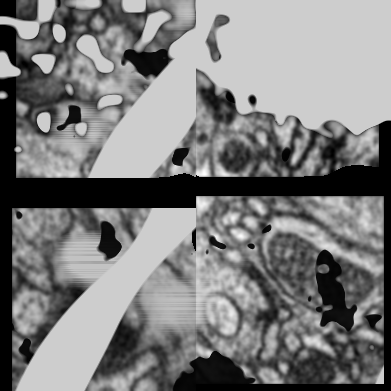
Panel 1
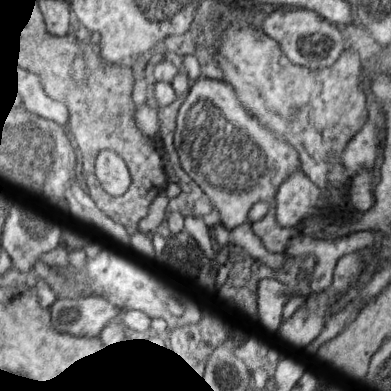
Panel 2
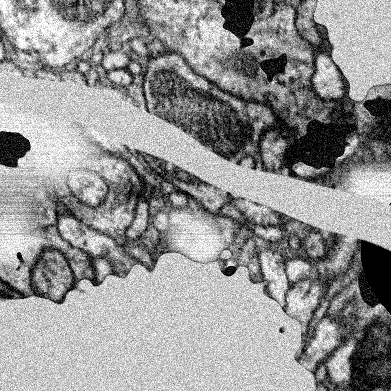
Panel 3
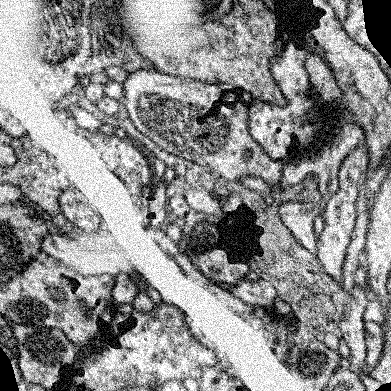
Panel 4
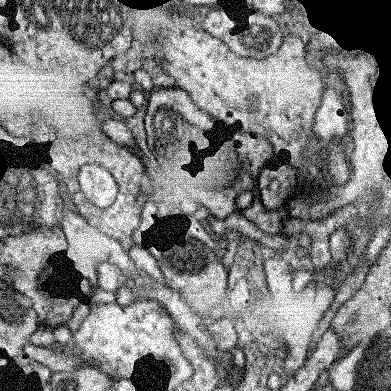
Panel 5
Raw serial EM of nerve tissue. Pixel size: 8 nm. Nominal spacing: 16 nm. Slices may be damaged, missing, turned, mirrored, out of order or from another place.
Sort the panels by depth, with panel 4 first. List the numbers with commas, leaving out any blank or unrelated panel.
4, 1, 2, 5, 3

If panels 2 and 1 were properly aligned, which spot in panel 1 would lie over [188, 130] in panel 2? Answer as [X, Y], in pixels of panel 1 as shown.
[279, 261]

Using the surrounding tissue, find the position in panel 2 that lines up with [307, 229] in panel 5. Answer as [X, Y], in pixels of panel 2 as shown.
[316, 250]

